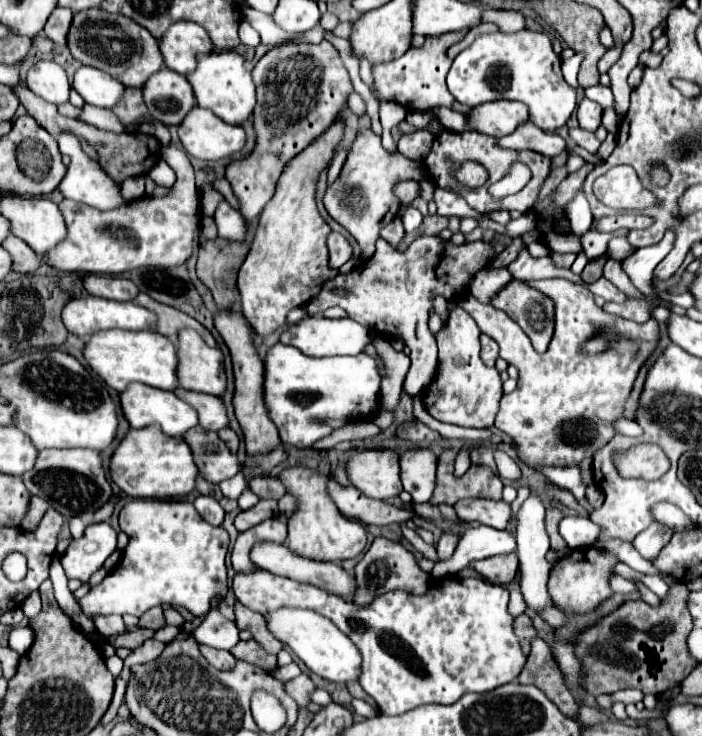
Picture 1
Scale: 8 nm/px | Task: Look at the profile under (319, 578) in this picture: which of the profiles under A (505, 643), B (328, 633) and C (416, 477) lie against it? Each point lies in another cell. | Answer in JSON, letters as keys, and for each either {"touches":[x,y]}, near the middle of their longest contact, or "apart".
{"A":{"touches":[303,582]},"B":"apart","C":"apart"}

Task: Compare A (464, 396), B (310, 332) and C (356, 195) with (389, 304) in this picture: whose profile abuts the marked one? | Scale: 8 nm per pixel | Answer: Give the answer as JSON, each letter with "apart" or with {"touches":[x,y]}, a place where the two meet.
{"A":{"touches":[437,366]},"B":{"touches":[362,324]},"C":{"touches":[374,251]}}

